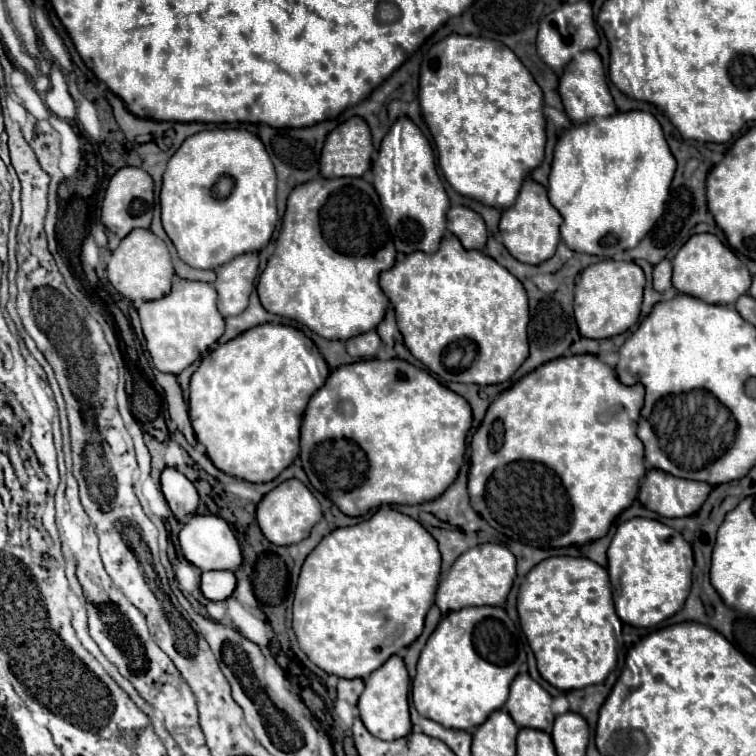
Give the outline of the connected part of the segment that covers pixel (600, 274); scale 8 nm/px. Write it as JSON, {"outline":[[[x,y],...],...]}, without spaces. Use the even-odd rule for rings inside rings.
{"outline":[[[599,261],[589,265],[575,283],[575,321],[579,333],[589,339],[607,339],[633,327],[641,313],[645,275],[637,263]]]}

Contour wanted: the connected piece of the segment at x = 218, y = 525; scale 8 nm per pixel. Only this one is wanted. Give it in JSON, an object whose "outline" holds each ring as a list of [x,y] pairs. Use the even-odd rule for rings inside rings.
{"outline":[[[187,515],[183,519],[183,527],[179,531],[179,547],[183,551],[183,557],[193,563],[195,567],[199,567],[201,571],[211,571],[211,569],[237,569],[243,561],[241,557],[241,549],[239,543],[233,535],[233,531],[229,529],[227,521],[223,521],[217,515]]]}

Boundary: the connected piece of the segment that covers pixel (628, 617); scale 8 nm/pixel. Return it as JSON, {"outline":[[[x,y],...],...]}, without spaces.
{"outline":[[[631,519],[617,527],[607,551],[609,577],[619,619],[633,627],[655,627],[675,615],[691,589],[693,551],[679,531],[655,519]]]}

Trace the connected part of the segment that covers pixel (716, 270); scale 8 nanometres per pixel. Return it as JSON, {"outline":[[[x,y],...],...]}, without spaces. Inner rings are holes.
{"outline":[[[693,235],[673,259],[673,287],[679,293],[697,297],[713,305],[733,305],[741,295],[749,293],[751,273],[735,253],[723,245],[715,235]]]}

